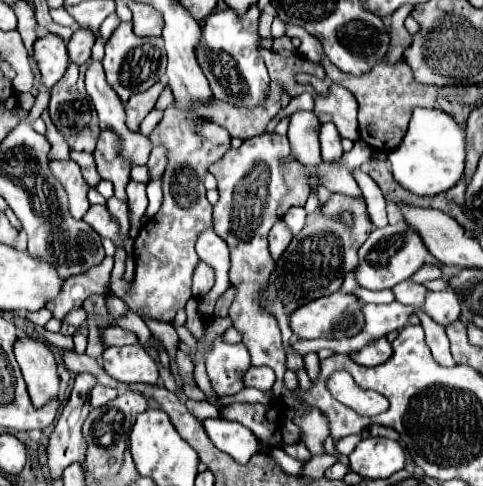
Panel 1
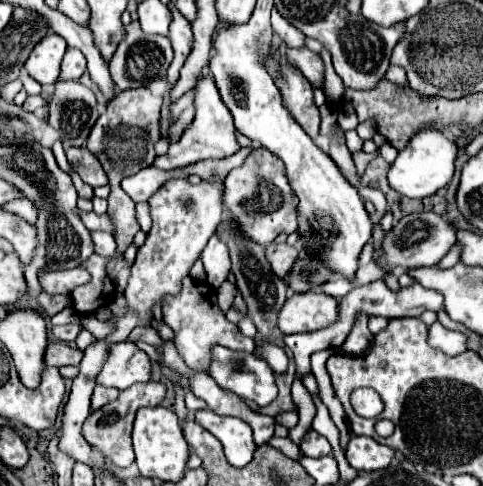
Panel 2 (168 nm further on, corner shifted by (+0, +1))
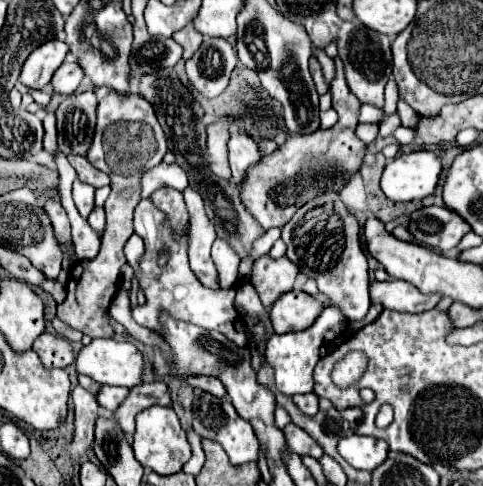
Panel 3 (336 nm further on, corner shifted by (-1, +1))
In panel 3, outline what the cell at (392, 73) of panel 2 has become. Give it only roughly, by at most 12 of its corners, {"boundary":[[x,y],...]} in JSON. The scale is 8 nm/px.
{"boundary":[[402,100],[398,114],[404,128],[416,128],[420,116]]}

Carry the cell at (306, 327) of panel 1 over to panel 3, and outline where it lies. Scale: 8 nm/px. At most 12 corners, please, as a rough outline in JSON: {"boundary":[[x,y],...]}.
{"boundary":[[302,290],[272,304],[276,334],[304,330],[324,304]]}

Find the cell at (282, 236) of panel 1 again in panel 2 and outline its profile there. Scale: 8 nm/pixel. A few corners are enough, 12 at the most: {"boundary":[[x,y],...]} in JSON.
{"boundary":[[283,244],[265,248],[271,268],[281,278],[291,270],[297,250]]}

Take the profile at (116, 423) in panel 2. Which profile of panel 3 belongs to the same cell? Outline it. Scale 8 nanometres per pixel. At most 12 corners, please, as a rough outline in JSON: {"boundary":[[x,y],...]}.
{"boundary":[[160,380],[134,386],[114,412],[122,430],[134,434],[136,414],[170,406],[170,390]]}

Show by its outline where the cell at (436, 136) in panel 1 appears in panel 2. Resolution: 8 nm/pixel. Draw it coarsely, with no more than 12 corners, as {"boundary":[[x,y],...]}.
{"boundary":[[439,126],[415,132],[387,174],[407,198],[451,182],[457,144]]}

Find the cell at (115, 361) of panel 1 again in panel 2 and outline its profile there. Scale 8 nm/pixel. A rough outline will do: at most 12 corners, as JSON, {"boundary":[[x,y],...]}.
{"boundary":[[133,342],[111,346],[97,378],[119,390],[151,380],[151,360]]}

